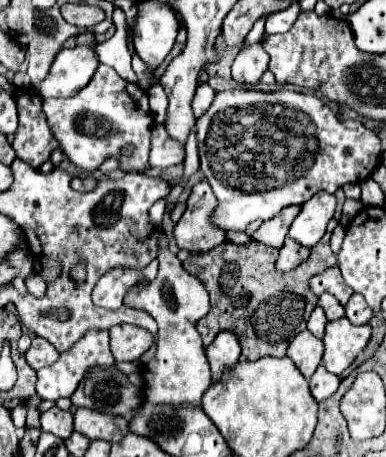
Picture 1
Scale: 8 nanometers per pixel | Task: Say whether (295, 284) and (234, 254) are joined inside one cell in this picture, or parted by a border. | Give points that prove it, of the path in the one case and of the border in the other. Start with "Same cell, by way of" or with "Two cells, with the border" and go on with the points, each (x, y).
Same cell, by way of (264, 280)

